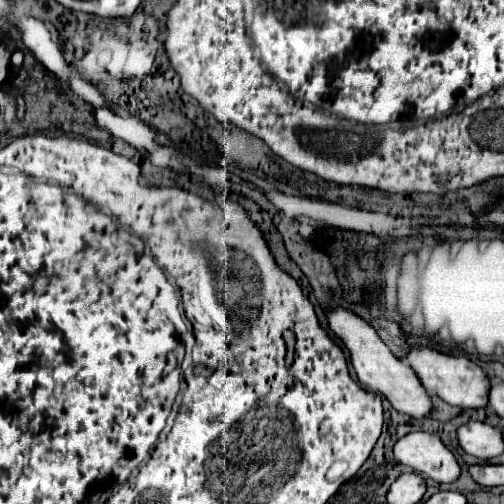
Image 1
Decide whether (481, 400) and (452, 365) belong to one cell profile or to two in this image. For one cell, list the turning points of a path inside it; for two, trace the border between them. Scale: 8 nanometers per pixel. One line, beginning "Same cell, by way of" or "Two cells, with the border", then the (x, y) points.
Same cell, by way of (479, 400)

